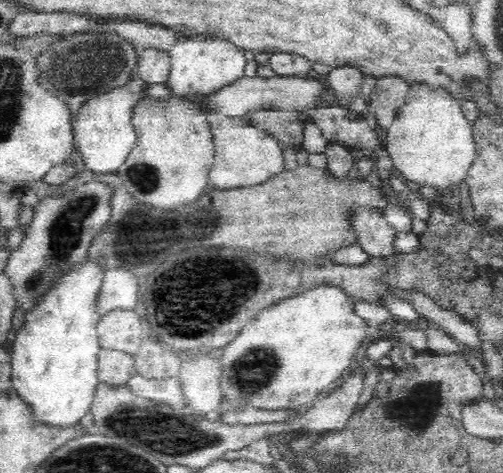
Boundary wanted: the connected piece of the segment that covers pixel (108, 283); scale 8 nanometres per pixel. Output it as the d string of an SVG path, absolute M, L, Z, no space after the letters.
M125 267L109 268L99 291L99 312L113 308L139 309L139 281L137 275Z

